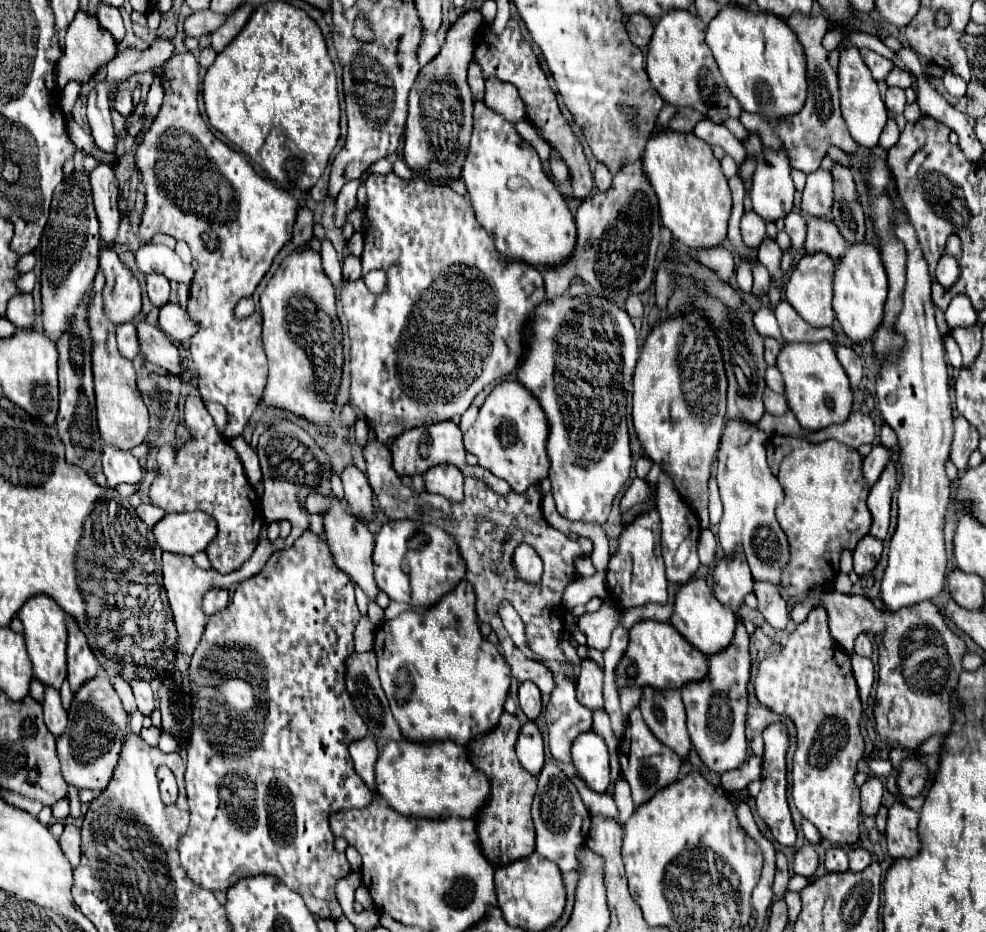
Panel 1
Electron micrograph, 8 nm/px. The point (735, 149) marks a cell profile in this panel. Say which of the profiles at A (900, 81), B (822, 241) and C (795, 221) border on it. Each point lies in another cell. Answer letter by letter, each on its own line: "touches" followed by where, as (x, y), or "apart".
A: apart
B: apart
C: apart

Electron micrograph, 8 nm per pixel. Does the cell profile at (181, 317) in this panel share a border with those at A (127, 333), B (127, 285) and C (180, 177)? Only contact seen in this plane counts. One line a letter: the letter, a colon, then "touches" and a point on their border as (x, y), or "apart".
A: apart
B: apart
C: touches (192, 319)

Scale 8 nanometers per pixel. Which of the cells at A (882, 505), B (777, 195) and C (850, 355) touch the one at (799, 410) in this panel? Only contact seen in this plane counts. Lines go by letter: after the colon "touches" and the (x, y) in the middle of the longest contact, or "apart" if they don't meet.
A: apart
B: apart
C: touches (844, 370)

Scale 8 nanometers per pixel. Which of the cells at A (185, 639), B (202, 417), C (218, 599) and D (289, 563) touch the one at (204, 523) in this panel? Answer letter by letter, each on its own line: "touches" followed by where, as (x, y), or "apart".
A: touches (177, 554)
B: touches (204, 513)
C: apart
D: apart

